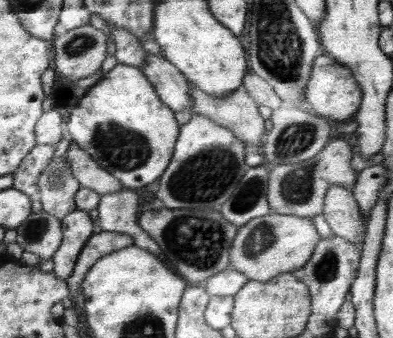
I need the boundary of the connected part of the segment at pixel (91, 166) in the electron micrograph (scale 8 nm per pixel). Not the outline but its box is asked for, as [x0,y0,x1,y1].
[66,139,124,196]

